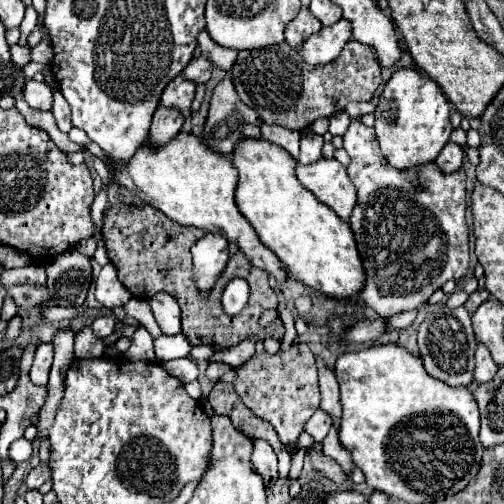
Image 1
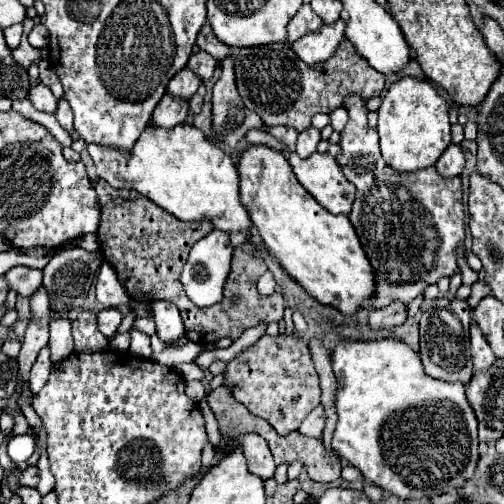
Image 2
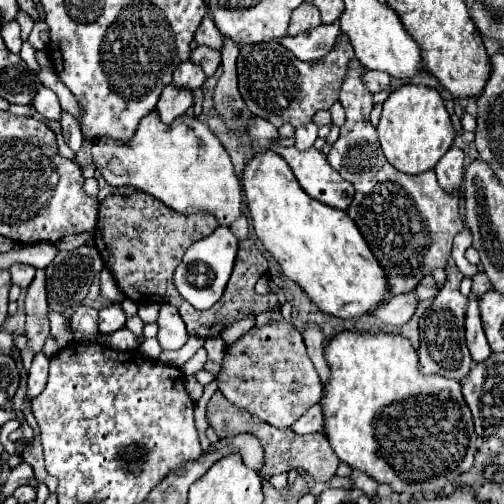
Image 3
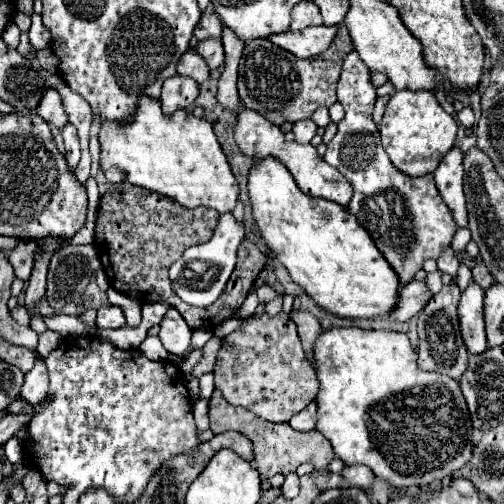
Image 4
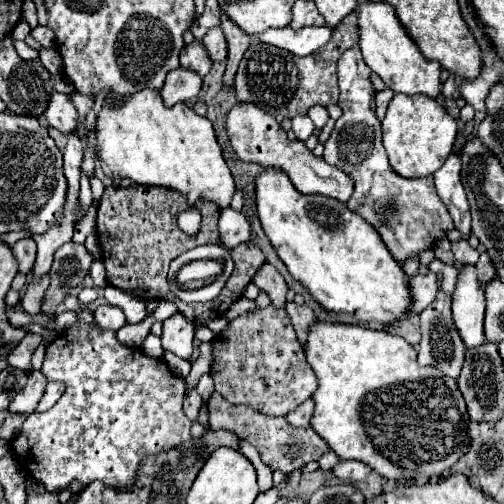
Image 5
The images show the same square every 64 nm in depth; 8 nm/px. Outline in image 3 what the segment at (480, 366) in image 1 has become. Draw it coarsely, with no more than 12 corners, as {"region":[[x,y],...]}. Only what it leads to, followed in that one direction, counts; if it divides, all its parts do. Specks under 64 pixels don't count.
{"region":[[470,296],[466,310],[466,344],[476,364],[488,360],[478,300]]}

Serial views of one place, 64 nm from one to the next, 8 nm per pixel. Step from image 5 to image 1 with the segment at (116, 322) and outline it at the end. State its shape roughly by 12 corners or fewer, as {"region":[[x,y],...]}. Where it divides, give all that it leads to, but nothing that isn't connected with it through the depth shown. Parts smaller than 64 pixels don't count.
{"region":[[96,318],[92,330],[98,338],[114,332],[114,318]]}

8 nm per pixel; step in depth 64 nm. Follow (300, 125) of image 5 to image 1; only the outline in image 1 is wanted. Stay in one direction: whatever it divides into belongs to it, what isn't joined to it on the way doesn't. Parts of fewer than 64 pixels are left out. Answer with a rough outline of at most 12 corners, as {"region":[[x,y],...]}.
{"region":[[308,132],[300,142],[298,162],[322,158],[324,138]]}

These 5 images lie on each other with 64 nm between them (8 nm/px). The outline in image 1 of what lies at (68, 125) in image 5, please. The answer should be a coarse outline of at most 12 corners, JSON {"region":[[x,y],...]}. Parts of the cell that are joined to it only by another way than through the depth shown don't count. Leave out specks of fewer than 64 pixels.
{"region":[[26,80],[22,96],[36,110],[50,110],[52,88]]}

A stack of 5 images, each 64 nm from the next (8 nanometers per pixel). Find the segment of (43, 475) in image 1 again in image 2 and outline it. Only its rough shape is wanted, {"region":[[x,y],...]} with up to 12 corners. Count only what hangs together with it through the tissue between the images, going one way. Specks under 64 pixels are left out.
{"region":[[28,466],[20,472],[18,482],[22,486],[38,486],[38,468]]}

